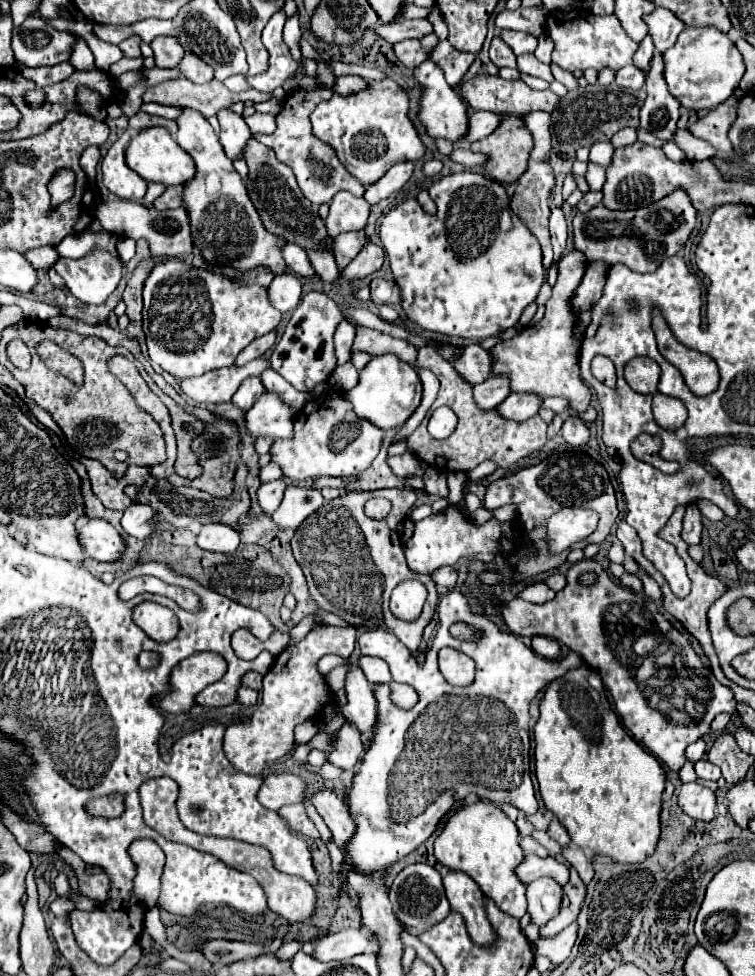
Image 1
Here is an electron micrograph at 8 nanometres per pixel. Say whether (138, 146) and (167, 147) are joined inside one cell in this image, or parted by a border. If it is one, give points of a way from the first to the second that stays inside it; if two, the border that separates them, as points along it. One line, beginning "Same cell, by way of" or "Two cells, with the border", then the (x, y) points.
Same cell, by way of (153, 144)

